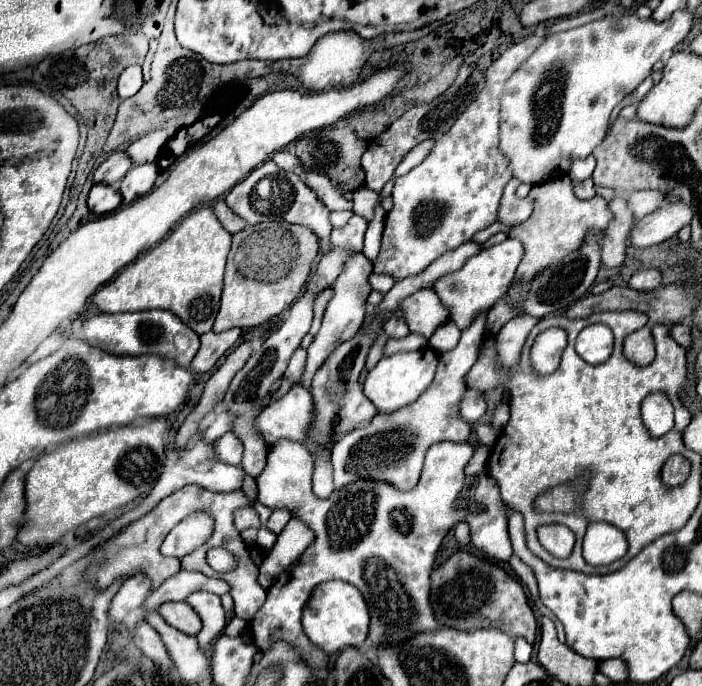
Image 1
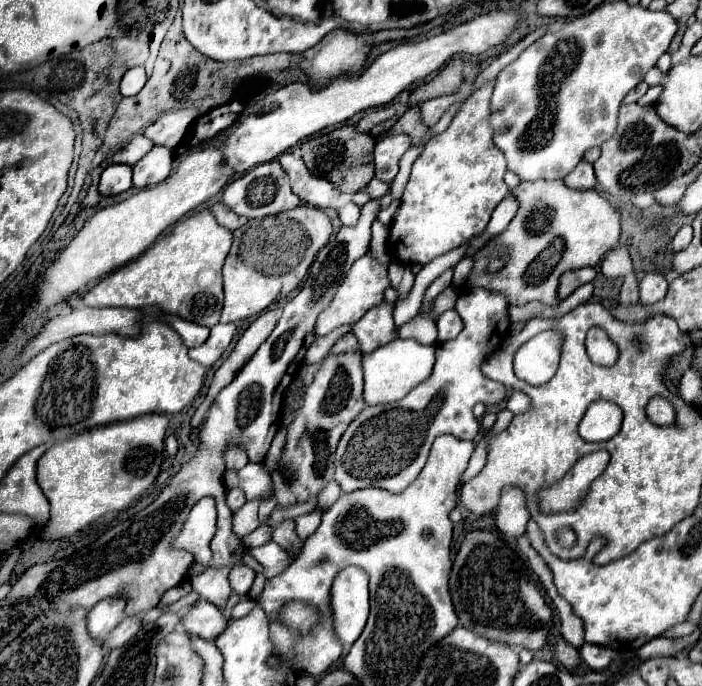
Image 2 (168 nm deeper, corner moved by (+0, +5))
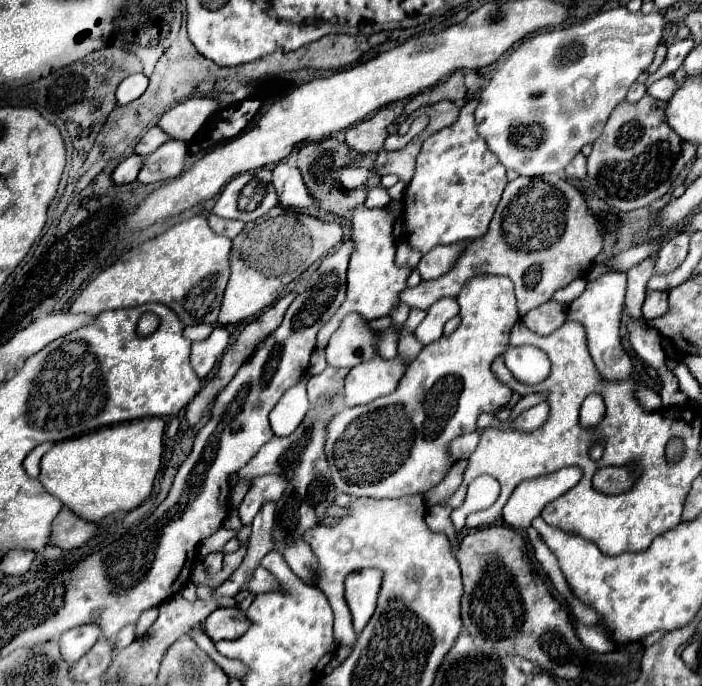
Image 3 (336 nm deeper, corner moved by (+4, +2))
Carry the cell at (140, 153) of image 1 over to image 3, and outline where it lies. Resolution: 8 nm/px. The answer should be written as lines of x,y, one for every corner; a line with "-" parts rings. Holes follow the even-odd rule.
193,97
187,99
173,109
169,109
161,121
159,127
173,139
189,141
195,137
195,133
221,109
217,99
209,97

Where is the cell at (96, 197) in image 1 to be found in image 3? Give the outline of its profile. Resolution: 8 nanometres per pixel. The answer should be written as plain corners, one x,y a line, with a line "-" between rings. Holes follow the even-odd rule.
129,155
129,157
113,171
113,181
115,181
115,183
131,183
131,181
137,179
141,167
143,167
143,157
141,157
141,155

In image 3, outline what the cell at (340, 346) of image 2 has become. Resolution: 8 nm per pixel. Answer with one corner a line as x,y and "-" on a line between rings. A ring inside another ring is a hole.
347,315
327,345
327,363
333,367
355,367
377,355
377,333
359,315

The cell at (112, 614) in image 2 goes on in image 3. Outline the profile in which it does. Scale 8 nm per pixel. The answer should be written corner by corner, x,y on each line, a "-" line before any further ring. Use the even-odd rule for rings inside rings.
81,625
81,627
69,629
59,639
61,659
65,659
65,663
69,665
77,663
77,659
81,659
81,655
85,655
93,647
99,635
101,635
101,629
97,629
97,625

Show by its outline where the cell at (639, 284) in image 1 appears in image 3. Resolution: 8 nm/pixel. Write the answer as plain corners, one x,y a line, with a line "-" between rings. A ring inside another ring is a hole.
653,291
647,295
645,303
643,303
643,317
647,321
657,319
661,315
665,315
665,311
669,309
667,305
667,293
665,291

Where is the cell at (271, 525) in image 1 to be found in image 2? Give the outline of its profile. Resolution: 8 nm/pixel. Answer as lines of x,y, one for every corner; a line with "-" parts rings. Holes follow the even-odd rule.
283,520
279,526
273,528
273,542
277,542
283,550
301,548
299,538
295,536
295,520

